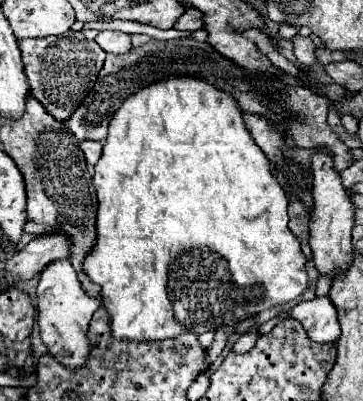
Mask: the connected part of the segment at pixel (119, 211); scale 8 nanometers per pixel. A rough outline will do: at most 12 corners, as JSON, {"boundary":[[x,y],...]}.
{"boundary":[[130,95],[84,271],[112,337],[202,335],[308,287],[240,105]]}

